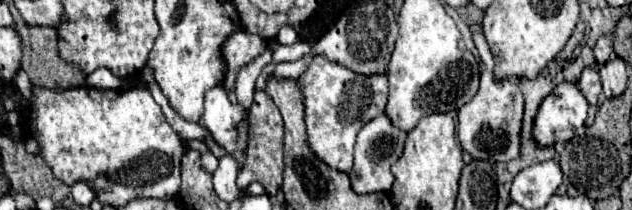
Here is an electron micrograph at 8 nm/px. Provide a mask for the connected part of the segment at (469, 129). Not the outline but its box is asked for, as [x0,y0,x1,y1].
[457,26,525,164]

